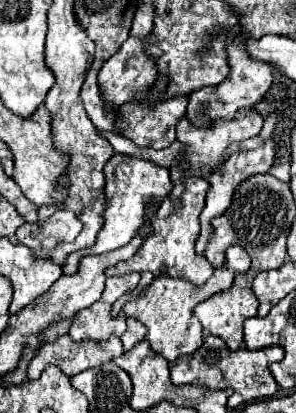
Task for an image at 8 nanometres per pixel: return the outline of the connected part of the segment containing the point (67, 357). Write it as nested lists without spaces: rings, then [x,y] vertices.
[[[62,336],[56,342],[48,342],[40,348],[40,354],[28,366],[28,380],[38,380],[46,366],[52,364],[72,378],[78,372],[106,364],[122,354],[124,350],[118,336],[104,342],[82,340],[80,344],[74,342],[70,336]]]

